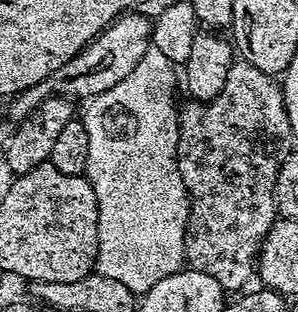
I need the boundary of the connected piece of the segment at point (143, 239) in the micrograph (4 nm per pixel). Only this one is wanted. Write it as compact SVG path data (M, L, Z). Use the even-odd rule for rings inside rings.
M154 54L143 55L135 68L127 74L116 86L104 90L98 96L92 96L85 101L80 108L80 120L82 116L82 132L86 135L86 148L84 144L84 175L90 183L90 189L94 192L94 206L96 209L96 272L97 275L108 278L120 286L124 286L131 294L147 292L152 285L160 282L160 278L169 276L172 265L166 261L166 235L174 224L174 219L181 217L184 212L184 192L176 179L175 173L166 165L166 112L162 109L162 100L158 97L158 71L164 65L163 57Z

